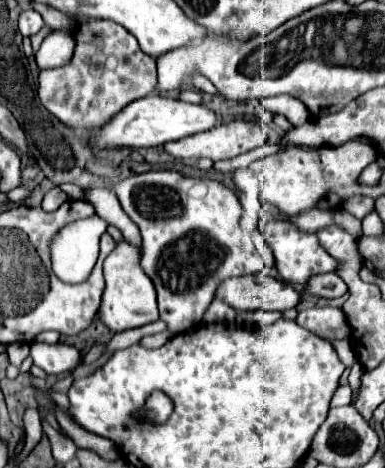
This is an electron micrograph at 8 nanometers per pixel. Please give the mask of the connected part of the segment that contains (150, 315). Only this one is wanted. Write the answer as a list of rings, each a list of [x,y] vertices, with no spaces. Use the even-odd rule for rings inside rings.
[[[127,241],[117,243],[115,251],[105,259],[105,281],[107,287],[101,299],[99,319],[111,333],[135,329],[159,319],[159,311],[155,303],[155,287],[151,279],[143,275],[139,267],[139,253],[135,253],[135,247],[131,247]]]

